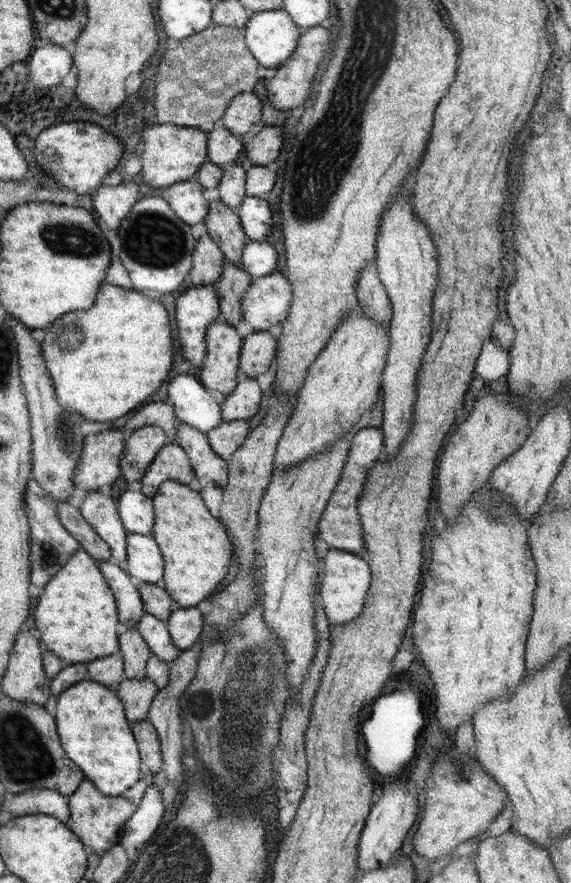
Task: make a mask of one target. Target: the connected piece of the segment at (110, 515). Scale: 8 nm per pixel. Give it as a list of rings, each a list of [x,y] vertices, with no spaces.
[[[86,492],[80,512],[84,520],[94,528],[96,534],[102,540],[106,540],[112,557],[120,562],[127,560],[128,532],[120,520],[117,502],[114,502],[112,496],[100,492]]]

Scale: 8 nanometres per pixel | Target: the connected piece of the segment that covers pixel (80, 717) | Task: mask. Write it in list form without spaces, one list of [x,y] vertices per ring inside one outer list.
[[[86,678],[57,696],[54,718],[64,753],[78,764],[85,779],[90,780],[102,794],[121,796],[141,780],[138,743],[116,691]]]

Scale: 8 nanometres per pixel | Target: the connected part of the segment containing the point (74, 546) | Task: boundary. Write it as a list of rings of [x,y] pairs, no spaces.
[[[30,478],[24,492],[26,503],[26,517],[30,525],[30,580],[32,584],[44,586],[66,564],[66,561],[78,550],[81,545],[76,538],[62,526],[58,520],[56,500],[48,496],[48,493]]]

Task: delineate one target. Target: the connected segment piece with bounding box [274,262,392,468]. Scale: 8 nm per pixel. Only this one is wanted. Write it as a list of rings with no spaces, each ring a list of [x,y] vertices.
[[[370,262],[360,276],[357,298],[361,307],[342,318],[335,334],[308,369],[302,388],[296,392],[293,412],[277,444],[274,457],[276,468],[294,468],[294,464],[300,464],[310,456],[326,452],[326,448],[330,448],[336,440],[340,440],[360,418],[368,417],[378,402],[382,371],[386,366],[386,355],[390,347],[387,328],[392,318],[392,303],[382,282],[378,279],[375,266],[375,262]]]

